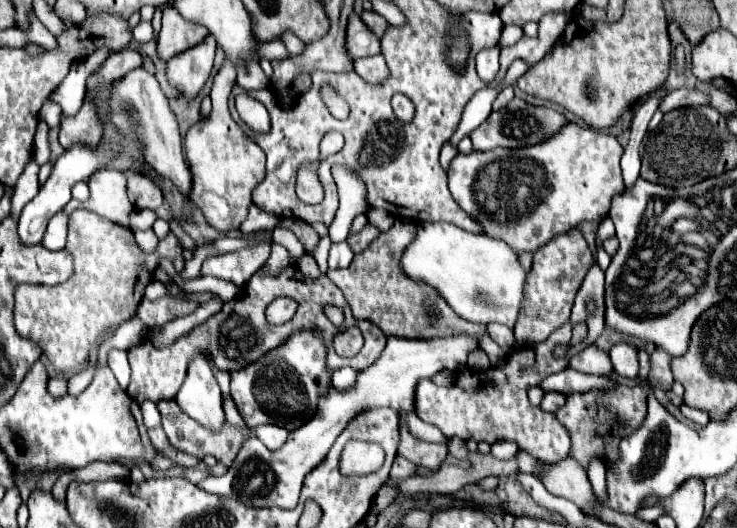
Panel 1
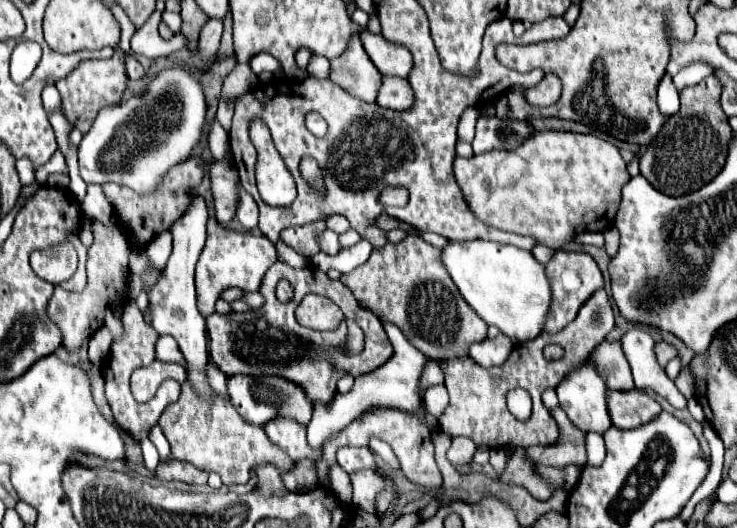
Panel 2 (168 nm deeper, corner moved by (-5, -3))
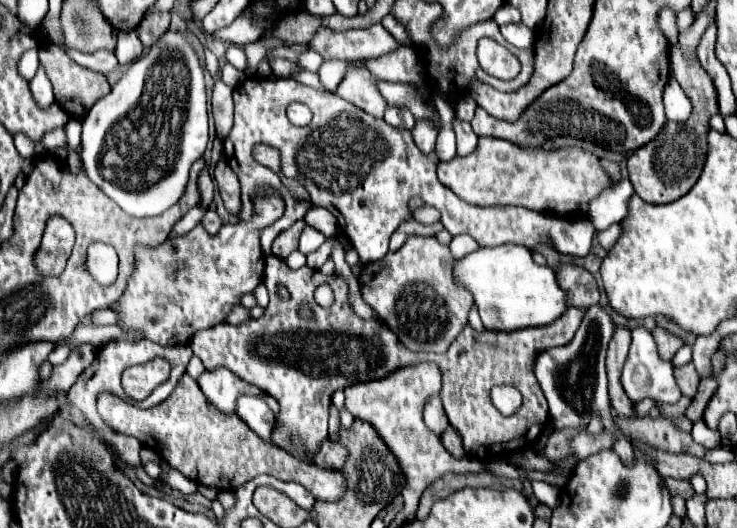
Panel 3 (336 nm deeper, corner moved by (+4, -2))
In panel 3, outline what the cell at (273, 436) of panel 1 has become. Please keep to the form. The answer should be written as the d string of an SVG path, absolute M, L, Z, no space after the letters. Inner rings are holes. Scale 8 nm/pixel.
M242 394L236 400L236 414L266 442L270 442L270 436L274 432L274 412L268 408L268 404L250 394Z

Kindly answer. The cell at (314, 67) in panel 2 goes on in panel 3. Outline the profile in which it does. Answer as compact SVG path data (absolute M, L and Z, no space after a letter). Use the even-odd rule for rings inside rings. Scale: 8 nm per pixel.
M326 60L320 70L320 82L324 84L324 88L328 88L330 92L334 92L338 88L338 84L344 80L344 74L348 70L348 62L340 62L340 60Z

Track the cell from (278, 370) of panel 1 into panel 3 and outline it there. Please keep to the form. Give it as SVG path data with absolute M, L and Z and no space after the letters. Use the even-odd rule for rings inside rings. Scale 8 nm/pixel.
M228 368L206 370L196 382L202 388L202 394L222 412L234 412L236 410L236 398L240 394L252 394L252 396L262 394L256 386L242 382Z

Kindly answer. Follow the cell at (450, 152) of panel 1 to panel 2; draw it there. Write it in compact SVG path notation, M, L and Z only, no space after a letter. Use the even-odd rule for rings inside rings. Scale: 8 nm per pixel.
M469 107L463 115L461 115L461 121L459 121L459 129L457 129L457 135L461 141L467 141L471 143L473 141L473 133L475 133L475 123L479 119L479 113L475 107Z

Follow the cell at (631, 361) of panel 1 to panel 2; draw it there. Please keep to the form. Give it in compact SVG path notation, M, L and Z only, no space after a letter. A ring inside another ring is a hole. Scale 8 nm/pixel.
M631 329L621 337L621 347L631 365L635 387L653 389L655 393L663 395L673 407L685 409L687 401L685 401L685 397L677 397L675 383L657 365L653 345L655 343L653 343L651 335L645 331L639 331L639 329Z

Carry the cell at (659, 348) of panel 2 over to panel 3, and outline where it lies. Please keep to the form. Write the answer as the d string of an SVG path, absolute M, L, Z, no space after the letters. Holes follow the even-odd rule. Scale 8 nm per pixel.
M654 328L652 330L652 336L654 336L654 340L656 340L656 344L658 344L658 352L662 354L662 358L664 360L672 360L672 356L682 348L682 344L684 344L684 340L680 338L680 336L674 336L674 334L670 334L668 330L664 330L664 328Z

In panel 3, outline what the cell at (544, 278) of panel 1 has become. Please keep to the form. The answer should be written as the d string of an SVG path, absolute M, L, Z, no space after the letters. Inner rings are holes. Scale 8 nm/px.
M562 266L558 270L558 284L566 294L566 304L576 306L576 308L588 308L592 304L598 304L600 292L596 286L596 280L590 272L578 266Z

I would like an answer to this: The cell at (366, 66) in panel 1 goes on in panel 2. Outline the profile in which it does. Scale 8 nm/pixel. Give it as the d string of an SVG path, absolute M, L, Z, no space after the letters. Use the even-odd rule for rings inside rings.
M383 77L377 103L389 109L409 109L413 105L413 89L407 79Z

